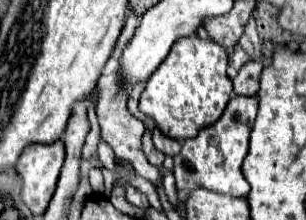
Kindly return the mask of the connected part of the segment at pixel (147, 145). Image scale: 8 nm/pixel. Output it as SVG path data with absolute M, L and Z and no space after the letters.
M145 131L145 133L142 136L142 150L148 159L148 161L160 168L163 165L165 155L155 149L153 142L152 142L152 131Z

